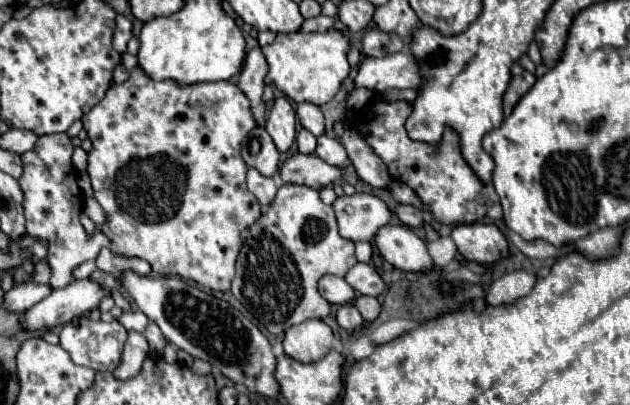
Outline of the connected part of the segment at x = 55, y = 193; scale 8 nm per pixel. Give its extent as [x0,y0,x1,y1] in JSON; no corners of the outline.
[18,133,110,289]

